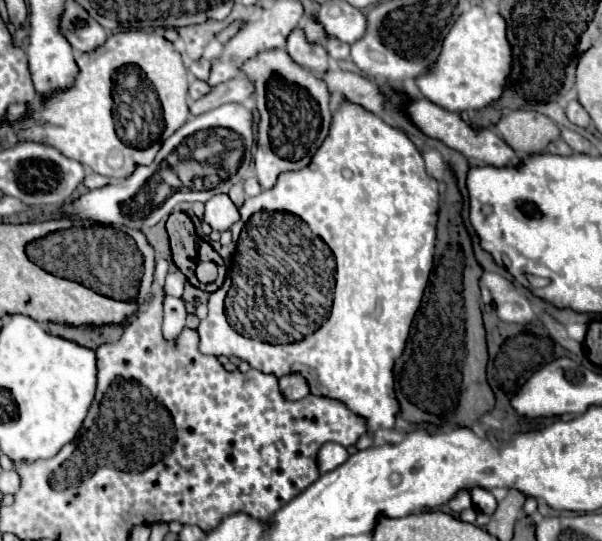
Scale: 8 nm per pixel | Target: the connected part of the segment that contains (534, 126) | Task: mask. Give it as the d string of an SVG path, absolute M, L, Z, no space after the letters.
M512 111L504 115L496 133L522 157L544 153L550 141L560 137L560 127L546 115L538 111Z

